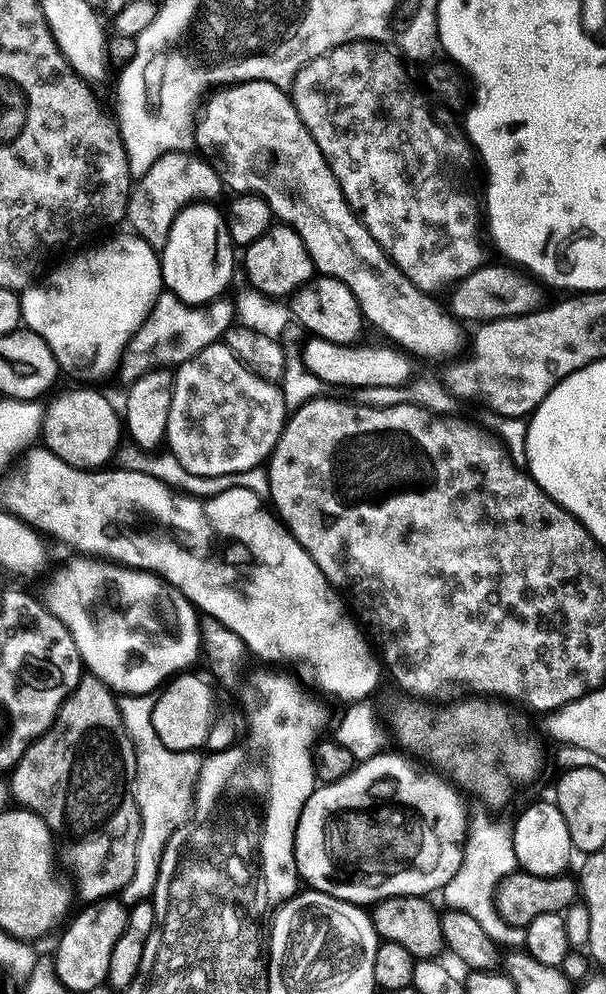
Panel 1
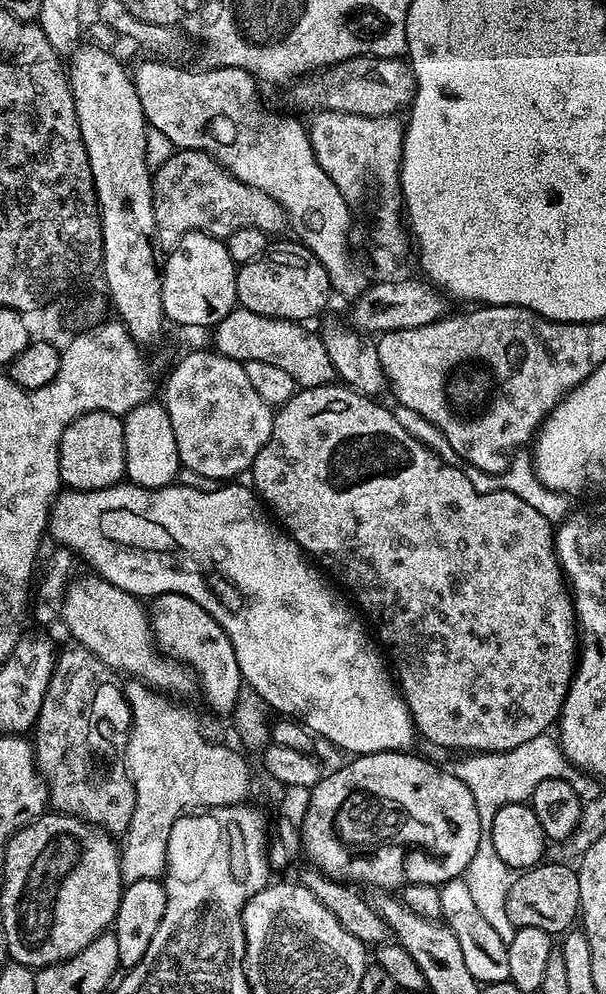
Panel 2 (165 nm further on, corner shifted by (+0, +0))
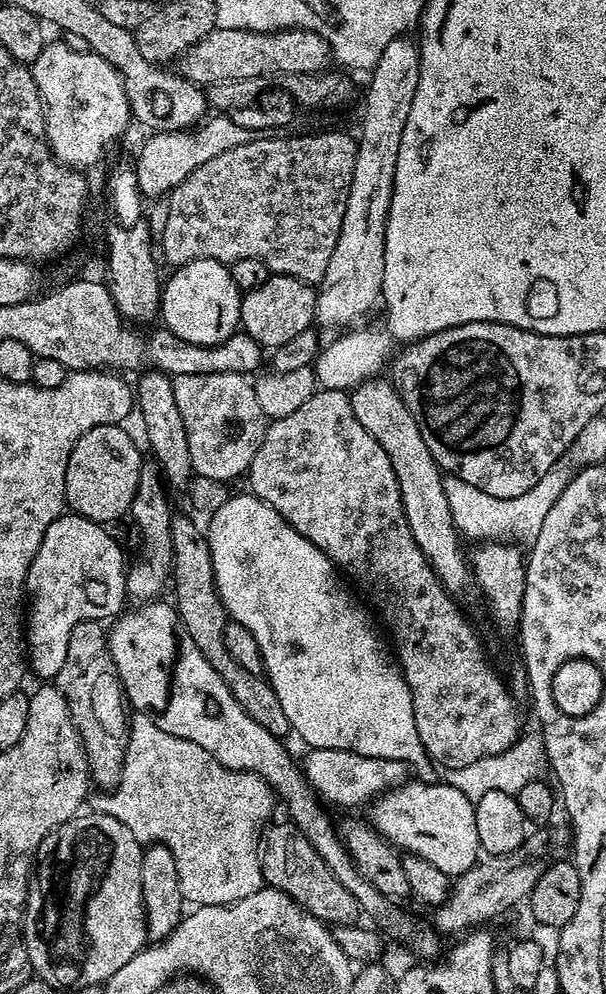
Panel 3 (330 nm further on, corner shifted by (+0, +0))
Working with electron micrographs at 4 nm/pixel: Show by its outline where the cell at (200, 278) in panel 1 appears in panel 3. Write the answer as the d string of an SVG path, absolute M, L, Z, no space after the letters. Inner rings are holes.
M195 260L189 264L179 265L172 277L165 279L162 284L162 299L160 316L163 327L169 328L178 338L186 342L194 342L198 346L214 346L226 342L240 328L240 297L238 286L234 286L232 269L229 265L217 260Z

